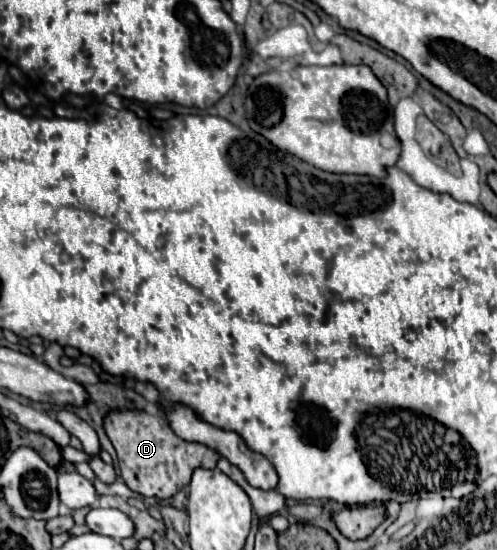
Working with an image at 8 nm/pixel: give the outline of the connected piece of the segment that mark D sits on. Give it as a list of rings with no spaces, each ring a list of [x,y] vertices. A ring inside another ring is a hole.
[[[115,410],[105,420],[105,432],[117,450],[125,484],[133,492],[159,500],[171,498],[177,490],[187,486],[195,468],[215,468],[215,462],[219,460],[217,452],[203,444],[181,440],[163,416],[151,416],[149,412]]]

